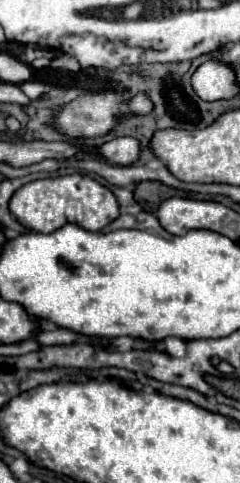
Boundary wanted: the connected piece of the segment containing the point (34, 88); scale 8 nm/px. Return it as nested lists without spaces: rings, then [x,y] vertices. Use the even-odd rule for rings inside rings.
[[[26,81],[26,83],[22,83],[20,85],[22,87],[22,91],[30,97],[30,99],[36,99],[36,97],[40,97],[42,93],[44,93],[44,83],[40,83],[40,81]]]

